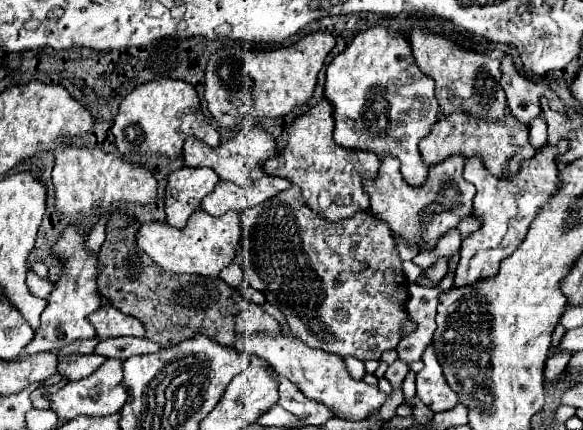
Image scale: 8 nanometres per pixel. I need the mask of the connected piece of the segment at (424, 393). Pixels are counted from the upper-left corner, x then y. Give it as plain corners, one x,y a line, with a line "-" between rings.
431,343
423,353
423,363
425,367
417,373
417,397
435,413
453,409
459,399
455,391
451,391
451,387
447,385

